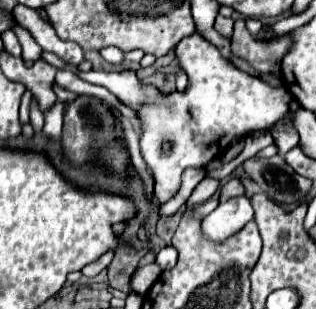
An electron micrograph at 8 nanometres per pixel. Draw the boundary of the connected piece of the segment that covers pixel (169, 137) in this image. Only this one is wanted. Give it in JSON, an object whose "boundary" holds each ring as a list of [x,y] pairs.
{"boundary":[[[194,34],[184,38],[176,48],[176,58],[180,60],[180,66],[186,70],[188,74],[188,88],[184,92],[162,92],[158,86],[154,84],[144,84],[134,70],[114,70],[114,72],[78,72],[76,68],[72,68],[82,80],[90,82],[90,84],[98,84],[104,86],[106,90],[110,90],[112,94],[116,94],[130,110],[136,112],[136,116],[140,122],[139,145],[142,158],[146,160],[148,168],[154,174],[154,200],[158,206],[166,204],[170,198],[174,198],[180,190],[182,184],[182,172],[186,168],[198,168],[204,170],[216,156],[218,152],[222,154],[222,150],[226,150],[230,146],[232,140],[236,138],[246,138],[258,130],[270,130],[278,120],[282,120],[288,114],[288,102],[292,100],[292,96],[288,94],[288,88],[272,88],[266,82],[262,82],[260,78],[242,72],[238,68],[232,68],[220,54],[220,50],[200,38],[202,34]]]}

